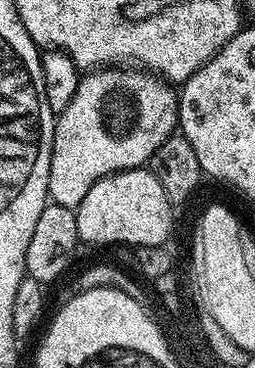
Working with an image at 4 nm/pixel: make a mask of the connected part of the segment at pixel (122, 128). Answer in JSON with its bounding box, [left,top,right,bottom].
[49,69,178,209]

